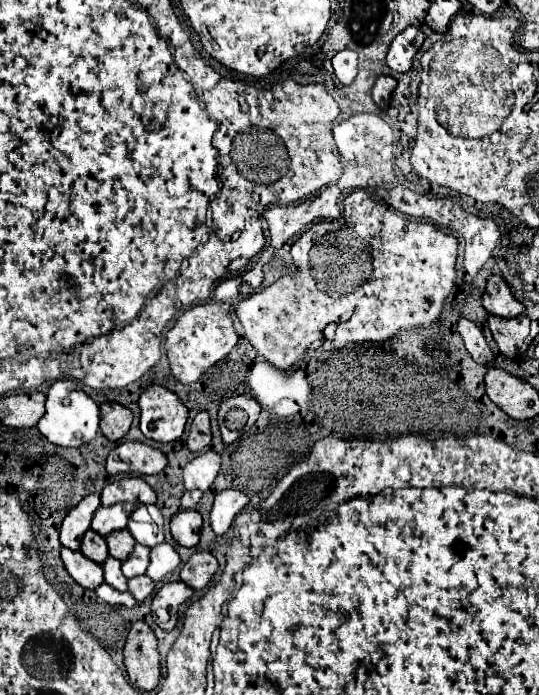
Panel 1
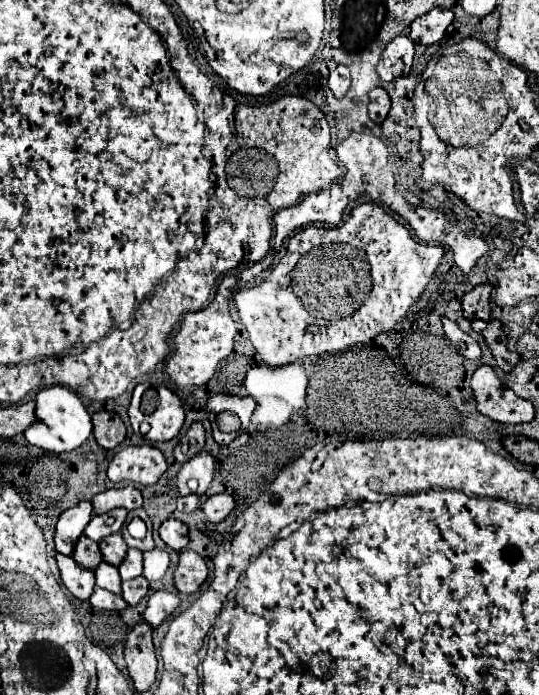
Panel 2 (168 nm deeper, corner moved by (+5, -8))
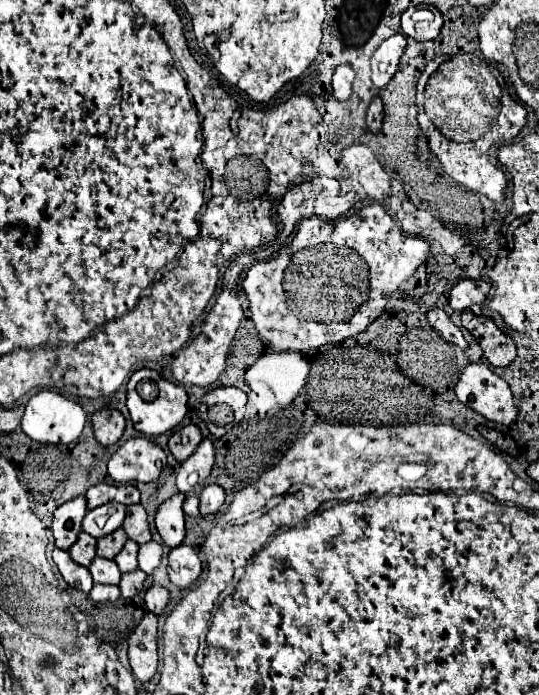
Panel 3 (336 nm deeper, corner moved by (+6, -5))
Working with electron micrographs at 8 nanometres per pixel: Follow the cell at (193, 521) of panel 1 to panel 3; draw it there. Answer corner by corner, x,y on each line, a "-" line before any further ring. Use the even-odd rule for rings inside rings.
176,493
156,511
156,529
168,547
178,547
184,539
184,499
186,493

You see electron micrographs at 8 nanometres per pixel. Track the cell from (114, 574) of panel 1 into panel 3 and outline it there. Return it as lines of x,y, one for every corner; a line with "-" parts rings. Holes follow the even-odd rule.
94,557
92,565
88,567
94,583
106,583
106,585
118,585
122,573
118,569
118,565
112,559
104,559
104,557

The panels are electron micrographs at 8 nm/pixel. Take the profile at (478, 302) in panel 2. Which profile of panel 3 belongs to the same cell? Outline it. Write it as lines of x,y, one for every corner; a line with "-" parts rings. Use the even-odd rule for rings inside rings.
462,279
450,289
450,307
454,311
472,309
478,315
488,291
490,291
490,283
486,283
486,281

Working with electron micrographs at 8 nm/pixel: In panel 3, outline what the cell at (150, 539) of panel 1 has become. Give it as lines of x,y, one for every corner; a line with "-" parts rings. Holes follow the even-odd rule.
136,503
136,505
130,505
128,509
126,509
126,519
124,519
124,525
122,525
122,529
126,531
126,535
132,539
132,541
136,541
138,545
142,545
142,543
148,543
150,539
152,539
152,535
150,535
150,527
148,527
148,521
146,521
146,511
144,511
144,507
140,505
140,503

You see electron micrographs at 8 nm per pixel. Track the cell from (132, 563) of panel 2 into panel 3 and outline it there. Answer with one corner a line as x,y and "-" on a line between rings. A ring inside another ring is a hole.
126,541
126,545
122,547
122,551
114,557
114,561
118,563
120,571
126,573
126,571
134,571
138,569
138,561
136,561
136,555
138,555
138,543
134,541

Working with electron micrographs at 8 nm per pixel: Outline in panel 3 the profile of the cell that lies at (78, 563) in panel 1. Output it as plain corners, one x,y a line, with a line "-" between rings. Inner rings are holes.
54,549
54,563
58,565
64,581
70,585
70,587
76,587
84,593
90,593
92,589
92,577
90,577
90,571
78,563
74,563
68,555
68,551
64,549

